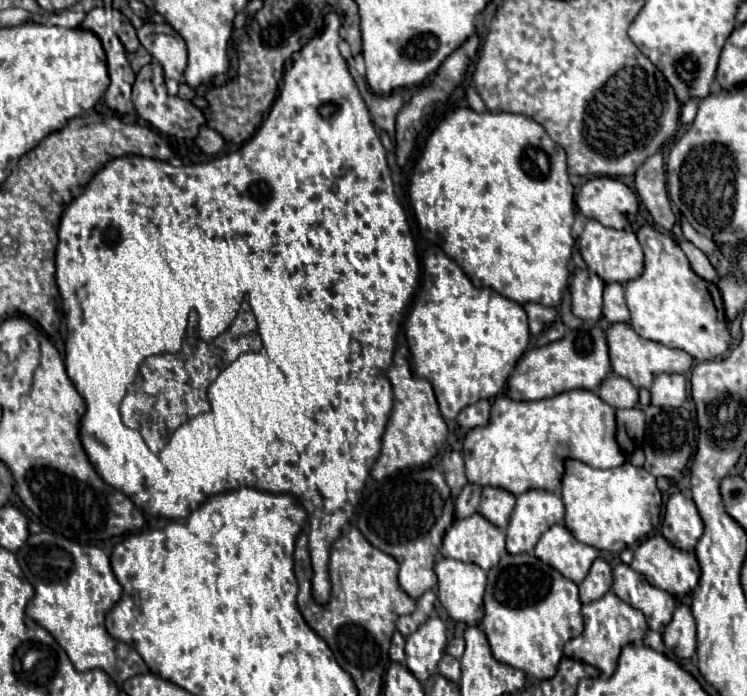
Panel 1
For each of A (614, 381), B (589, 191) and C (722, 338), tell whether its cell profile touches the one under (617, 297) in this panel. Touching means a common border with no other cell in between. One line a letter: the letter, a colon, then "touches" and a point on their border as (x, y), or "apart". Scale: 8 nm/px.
A: apart
B: apart
C: touches (626, 304)

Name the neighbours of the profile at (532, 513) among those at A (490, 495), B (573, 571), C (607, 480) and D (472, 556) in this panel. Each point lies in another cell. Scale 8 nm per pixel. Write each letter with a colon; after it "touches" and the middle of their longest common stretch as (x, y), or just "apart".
A: touches (510, 514)
B: touches (544, 532)
C: touches (563, 506)
D: touches (504, 542)

